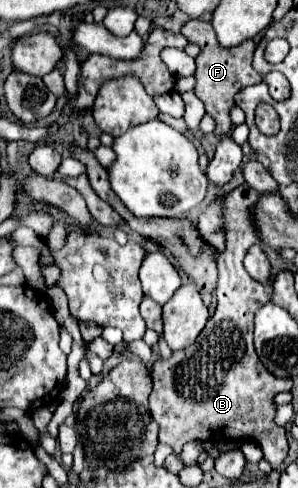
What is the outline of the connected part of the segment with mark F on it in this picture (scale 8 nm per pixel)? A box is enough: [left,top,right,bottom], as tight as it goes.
[181,20,263,136]

